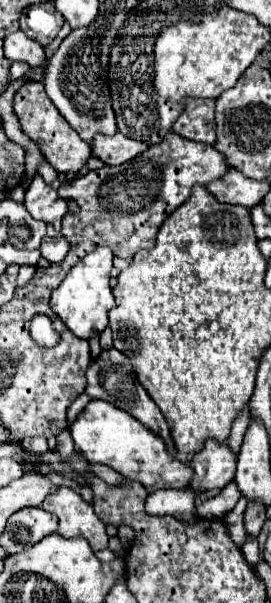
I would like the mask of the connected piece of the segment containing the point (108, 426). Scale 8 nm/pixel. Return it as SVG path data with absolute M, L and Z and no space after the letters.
M91 400L77 420L69 426L71 438L75 442L75 450L91 464L105 464L119 472L123 478L131 478L141 482L147 492L175 488L181 490L189 484L193 470L189 462L181 462L173 458L161 438L157 438L151 430L141 426L141 422L133 420L131 414L119 410L117 406L105 400Z

